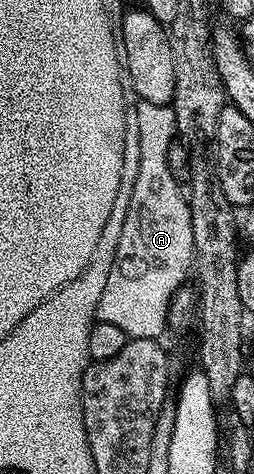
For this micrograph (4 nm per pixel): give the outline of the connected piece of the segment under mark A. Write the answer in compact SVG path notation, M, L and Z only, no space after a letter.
M144 153L144 157L140 157L130 208L126 211L126 223L122 227L122 239L118 239L118 251L114 255L114 267L110 267L102 299L98 299L97 318L122 327L129 339L163 338L164 329L169 328L168 308L172 305L172 296L187 282L184 280L188 277L188 268L191 270L194 265L196 248L192 216L188 198L182 189L180 193L180 185L172 174L173 167L172 161L164 159L164 153Z

